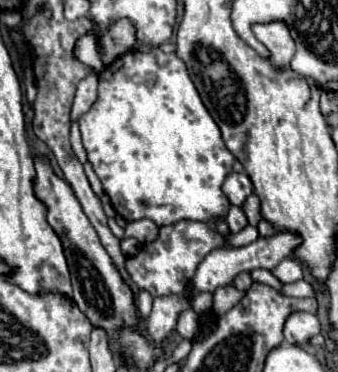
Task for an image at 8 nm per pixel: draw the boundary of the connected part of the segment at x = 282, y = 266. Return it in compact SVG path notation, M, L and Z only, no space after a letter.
M284 258L274 270L270 270L282 284L290 284L296 280L302 280L302 264L292 258Z

